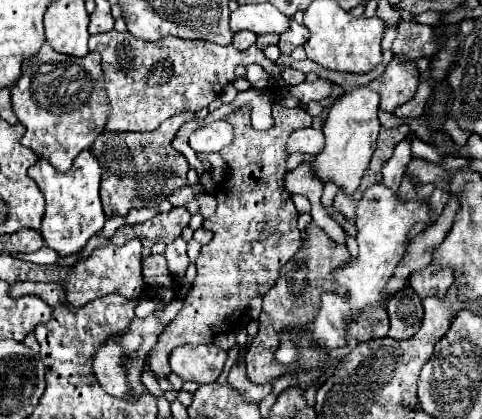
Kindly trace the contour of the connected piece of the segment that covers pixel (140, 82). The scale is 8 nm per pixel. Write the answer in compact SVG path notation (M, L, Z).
M104 32L90 36L90 52L102 56L102 70L106 92L110 98L112 114L106 130L148 132L156 130L164 120L206 108L226 84L234 82L236 66L260 64L270 76L278 76L284 66L268 60L262 50L252 44L248 50L238 52L234 46L220 46L212 42L184 42L176 36L162 38L160 42L144 42L130 32Z

